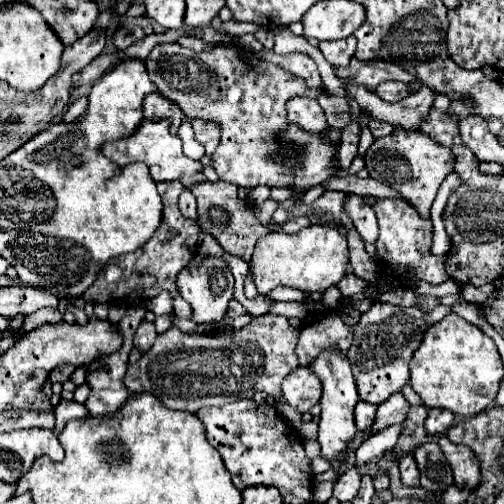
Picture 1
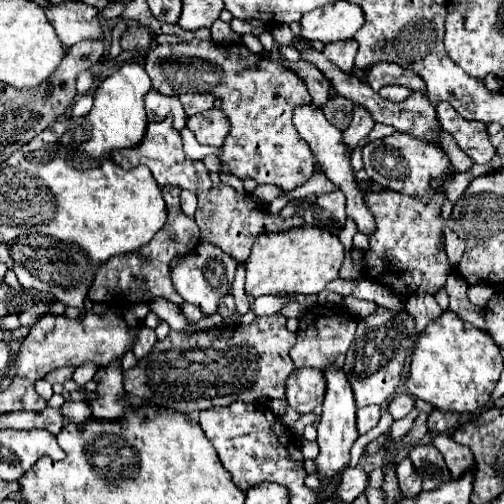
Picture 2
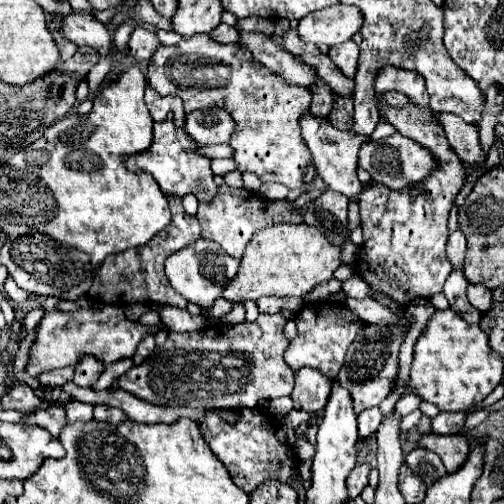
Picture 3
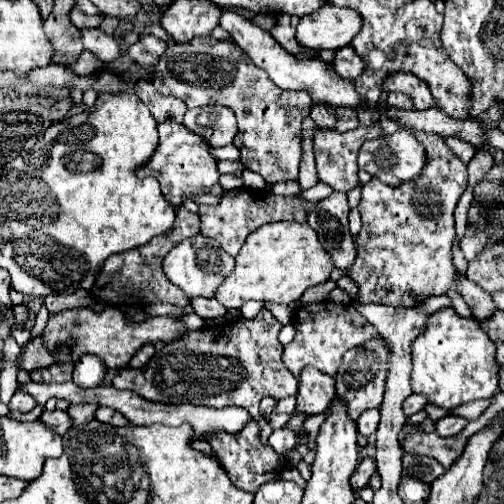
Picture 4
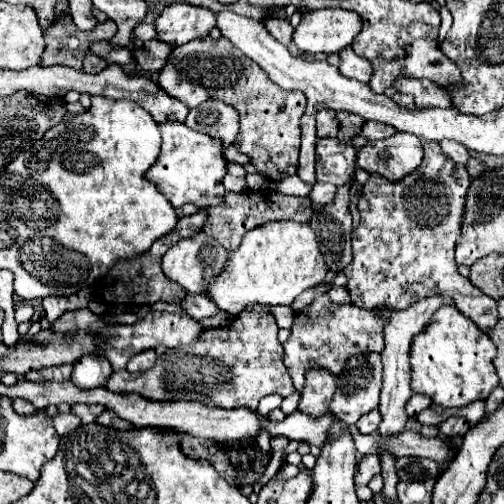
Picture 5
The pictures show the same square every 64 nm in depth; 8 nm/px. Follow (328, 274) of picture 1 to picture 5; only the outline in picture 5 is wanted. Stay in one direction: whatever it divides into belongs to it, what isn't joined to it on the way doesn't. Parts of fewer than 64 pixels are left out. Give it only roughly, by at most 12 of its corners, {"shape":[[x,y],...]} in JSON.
{"shape":[[308,224],[244,234],[208,298],[238,316],[320,284],[328,264]]}

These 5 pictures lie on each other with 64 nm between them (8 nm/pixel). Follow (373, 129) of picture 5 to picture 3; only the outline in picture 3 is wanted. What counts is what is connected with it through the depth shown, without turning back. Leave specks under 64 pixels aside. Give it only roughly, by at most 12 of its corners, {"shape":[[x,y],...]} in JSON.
{"shape":[[312,112],[300,116],[316,172],[358,202],[358,150],[368,136],[336,130]]}

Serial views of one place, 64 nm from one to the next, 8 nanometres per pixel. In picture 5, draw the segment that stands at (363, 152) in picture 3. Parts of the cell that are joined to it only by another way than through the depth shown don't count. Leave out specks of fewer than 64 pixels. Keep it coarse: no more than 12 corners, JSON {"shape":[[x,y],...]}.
{"shape":[[408,132],[362,146],[358,168],[396,182],[422,164]]}

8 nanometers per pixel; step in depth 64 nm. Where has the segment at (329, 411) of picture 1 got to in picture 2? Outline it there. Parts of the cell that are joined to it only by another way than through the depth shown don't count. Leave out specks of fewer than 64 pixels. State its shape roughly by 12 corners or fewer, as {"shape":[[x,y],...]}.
{"shape":[[322,370],[326,396],[316,456],[322,486],[350,460],[358,438],[348,374]]}

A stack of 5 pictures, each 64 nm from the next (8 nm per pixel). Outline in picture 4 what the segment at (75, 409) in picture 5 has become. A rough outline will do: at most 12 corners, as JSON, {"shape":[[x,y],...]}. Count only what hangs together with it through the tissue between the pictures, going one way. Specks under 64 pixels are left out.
{"shape":[[70,404],[72,422],[86,424],[94,418],[98,406]]}

